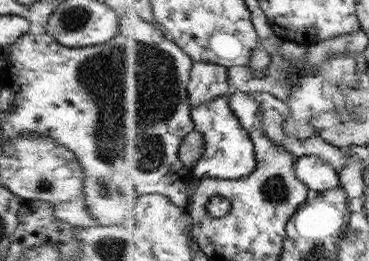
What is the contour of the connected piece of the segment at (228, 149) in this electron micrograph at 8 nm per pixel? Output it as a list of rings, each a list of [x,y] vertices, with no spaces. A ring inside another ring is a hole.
[[[232,92],[198,104],[193,107],[193,118],[197,123],[196,129],[205,134],[207,153],[198,162],[194,176],[197,178],[216,178],[238,180],[250,177],[258,171],[258,153],[250,131],[240,121],[238,114],[232,108]]]

